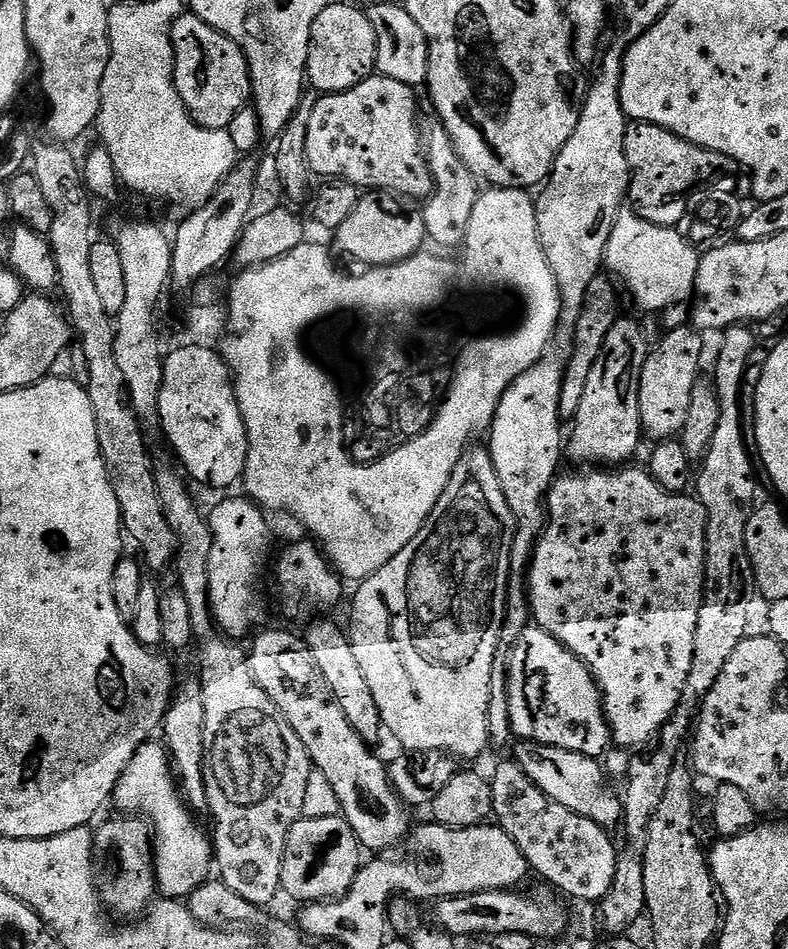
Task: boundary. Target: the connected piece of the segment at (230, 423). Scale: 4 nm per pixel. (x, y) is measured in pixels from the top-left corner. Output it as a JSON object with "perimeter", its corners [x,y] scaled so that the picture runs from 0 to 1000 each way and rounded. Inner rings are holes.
{"perimeter":[[[240,365],[211,376],[203,412],[203,451],[223,475],[222,484],[245,507],[269,514],[306,509],[315,482],[315,454],[299,423],[294,393],[275,368]]]}

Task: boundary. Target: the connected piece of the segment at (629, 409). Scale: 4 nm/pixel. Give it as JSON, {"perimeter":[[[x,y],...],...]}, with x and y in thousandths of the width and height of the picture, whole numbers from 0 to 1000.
{"perimeter":[[[789,335],[779,339],[779,348],[769,352],[769,365],[764,365],[764,373],[754,383],[745,399],[744,411],[740,412],[737,428],[734,429],[726,451],[726,465],[718,468],[720,479],[727,481],[736,491],[787,491],[812,472],[812,433],[810,432],[810,403],[812,401],[812,388],[820,381],[825,370],[825,361],[817,355],[817,346],[807,337]]]}

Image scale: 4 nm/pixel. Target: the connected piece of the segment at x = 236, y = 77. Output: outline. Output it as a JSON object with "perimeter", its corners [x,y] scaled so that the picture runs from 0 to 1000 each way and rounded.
{"perimeter":[[[242,15],[226,18],[218,26],[218,52],[223,58],[223,94],[239,119],[258,135],[288,137],[297,120],[316,113],[320,105],[320,76],[310,54],[291,38]]]}

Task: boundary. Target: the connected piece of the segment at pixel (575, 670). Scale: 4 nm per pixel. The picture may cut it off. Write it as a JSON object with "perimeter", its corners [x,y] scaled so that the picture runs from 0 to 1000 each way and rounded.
{"perimeter":[[[679,660],[666,663],[647,689],[645,733],[651,772],[660,780],[673,780],[681,786],[708,786],[713,790],[728,790],[734,795],[765,798],[772,784],[778,783],[777,768],[772,766],[766,736],[750,706],[718,680],[708,677],[708,672],[699,670],[693,663]]]}

